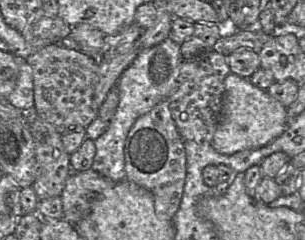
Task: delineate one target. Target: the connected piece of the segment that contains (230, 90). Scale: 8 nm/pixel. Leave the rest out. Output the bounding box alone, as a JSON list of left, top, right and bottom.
[212,73,289,155]

